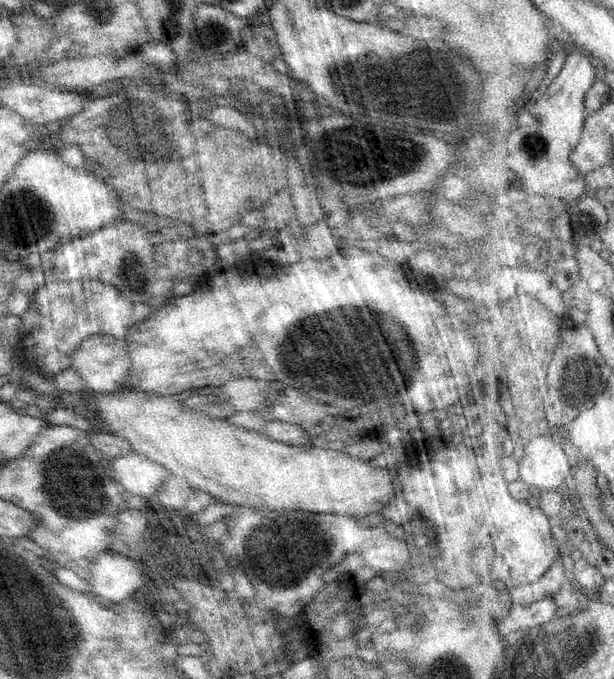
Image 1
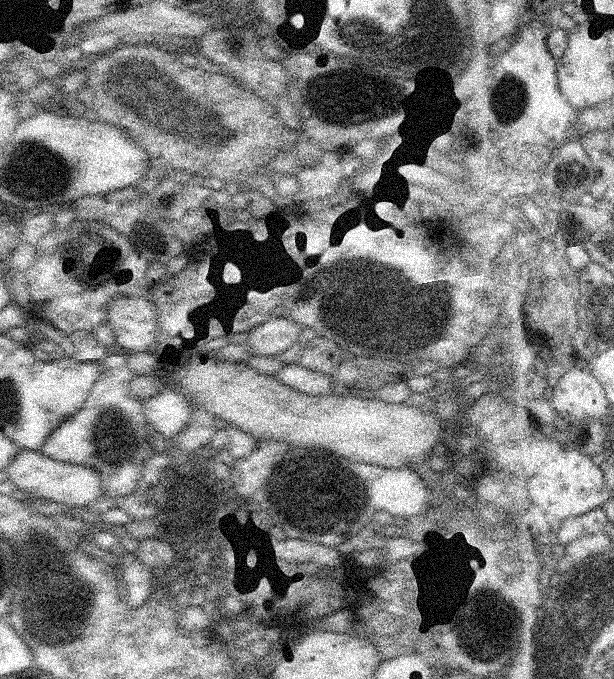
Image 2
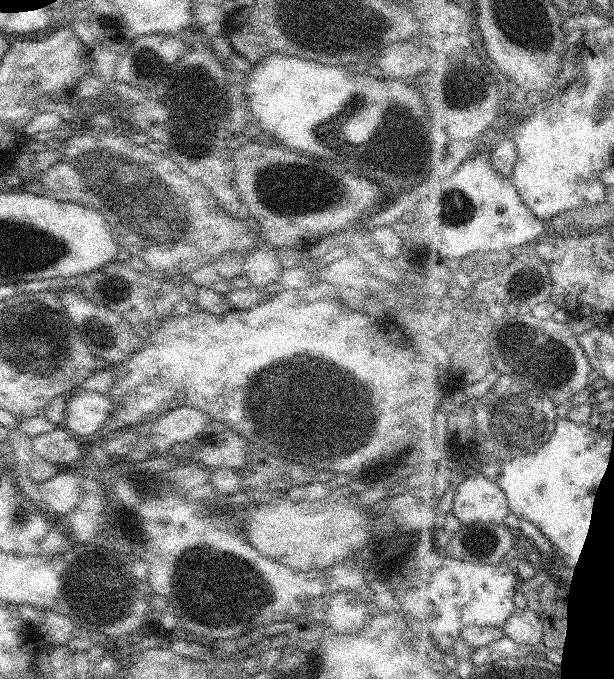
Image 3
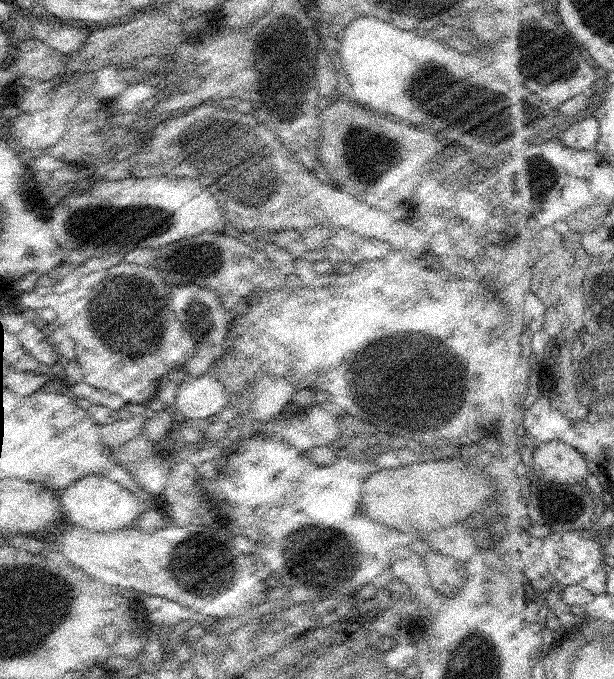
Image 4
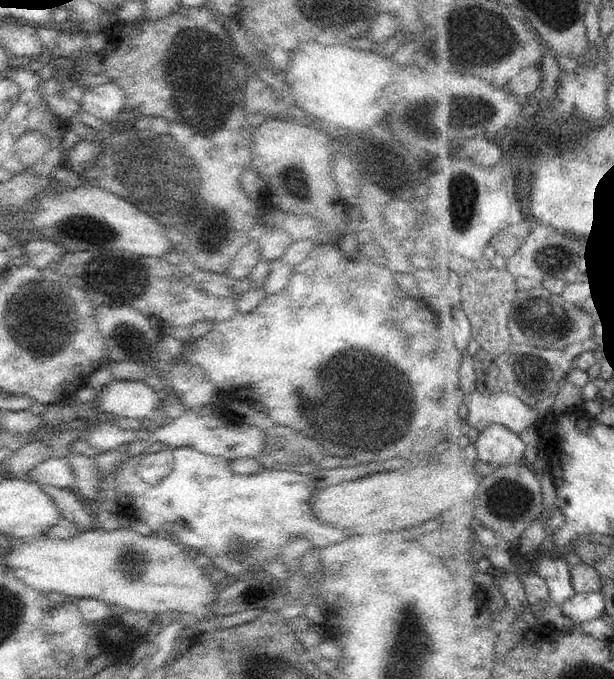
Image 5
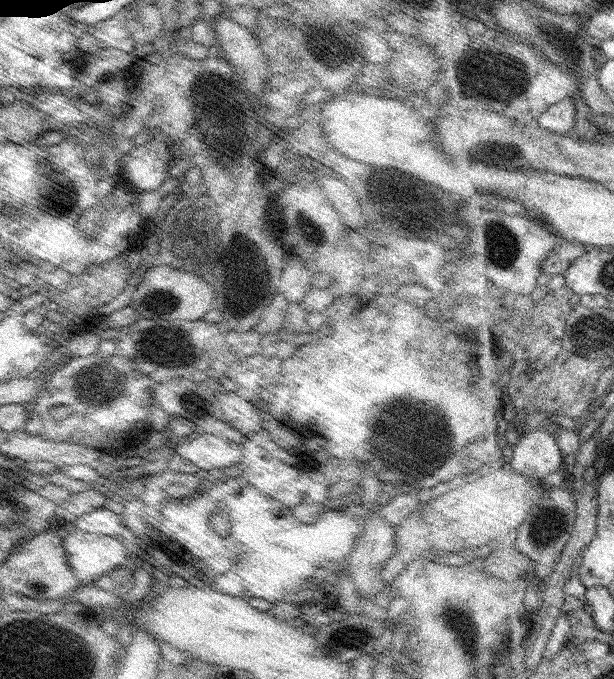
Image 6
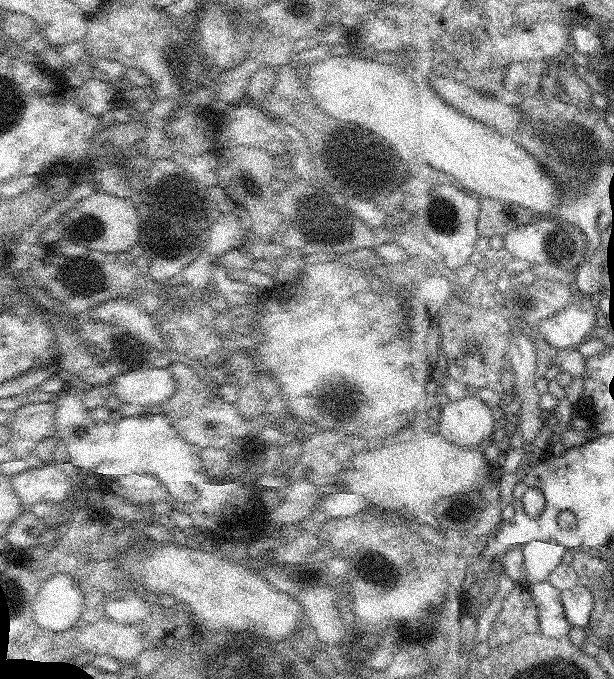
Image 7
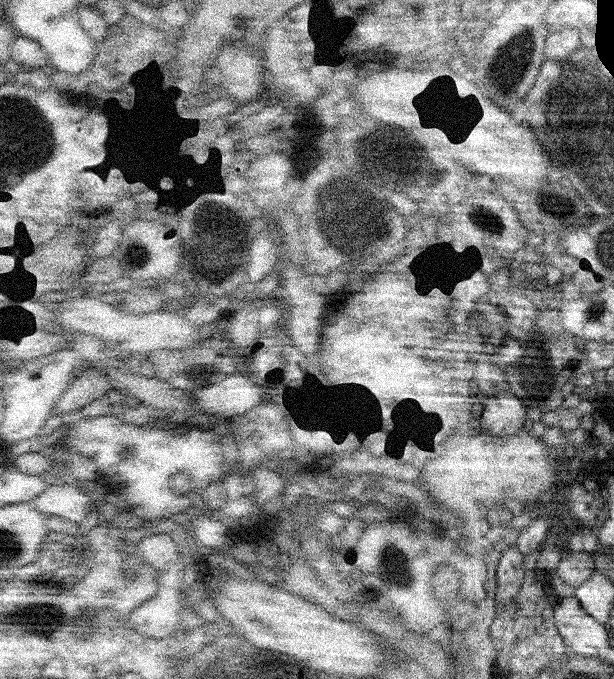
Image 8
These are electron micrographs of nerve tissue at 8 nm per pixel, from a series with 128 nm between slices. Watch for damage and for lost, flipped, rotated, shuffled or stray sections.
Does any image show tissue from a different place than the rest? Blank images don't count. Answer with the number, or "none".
none

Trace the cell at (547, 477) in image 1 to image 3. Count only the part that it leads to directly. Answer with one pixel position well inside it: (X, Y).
(477, 500)

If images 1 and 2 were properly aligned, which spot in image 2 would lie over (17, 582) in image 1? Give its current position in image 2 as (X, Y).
(43, 548)

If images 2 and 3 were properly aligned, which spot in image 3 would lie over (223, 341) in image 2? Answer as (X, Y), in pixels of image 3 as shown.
(134, 431)

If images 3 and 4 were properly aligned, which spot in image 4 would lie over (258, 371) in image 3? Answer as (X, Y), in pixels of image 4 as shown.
(348, 342)

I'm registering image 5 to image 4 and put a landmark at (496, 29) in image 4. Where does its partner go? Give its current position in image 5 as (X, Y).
(424, 21)

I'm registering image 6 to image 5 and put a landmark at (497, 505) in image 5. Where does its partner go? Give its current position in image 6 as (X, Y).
(538, 525)

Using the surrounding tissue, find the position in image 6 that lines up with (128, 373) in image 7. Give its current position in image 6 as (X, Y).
(210, 437)

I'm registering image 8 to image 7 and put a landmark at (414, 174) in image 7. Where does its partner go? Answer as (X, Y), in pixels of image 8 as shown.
(443, 166)

